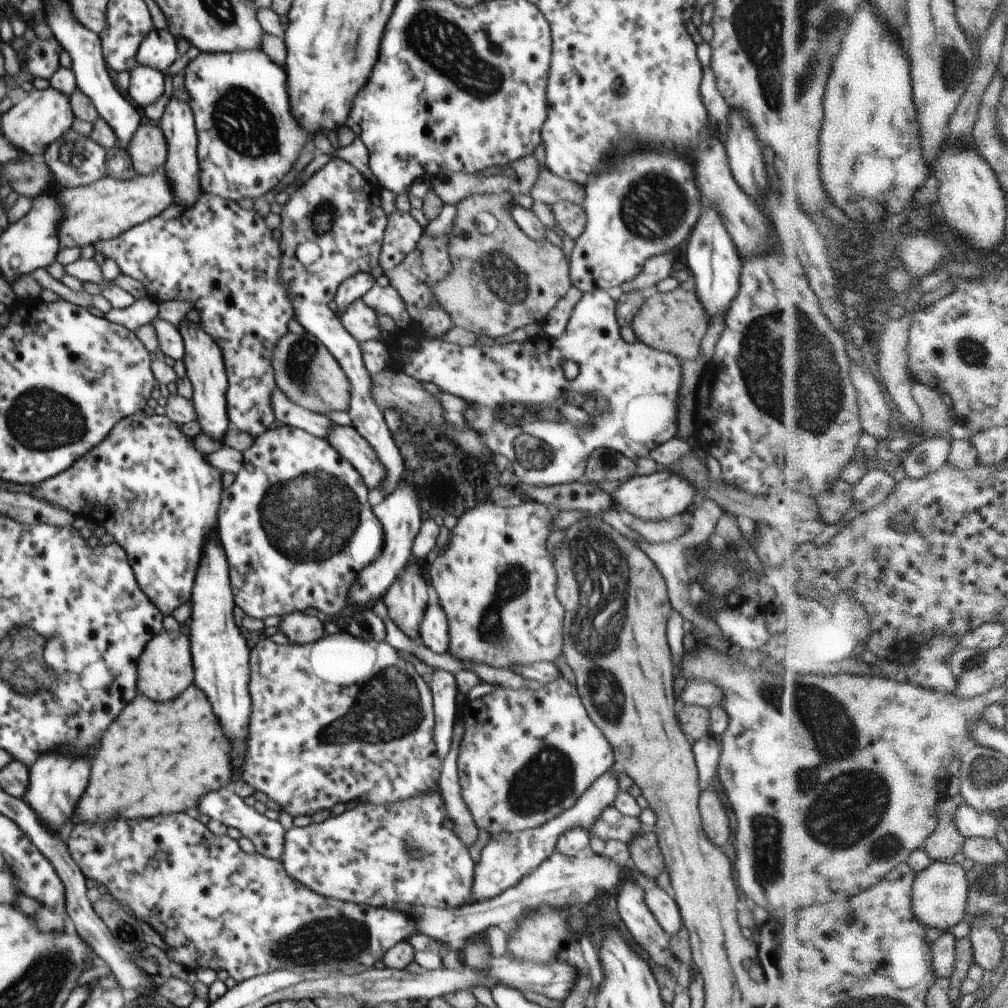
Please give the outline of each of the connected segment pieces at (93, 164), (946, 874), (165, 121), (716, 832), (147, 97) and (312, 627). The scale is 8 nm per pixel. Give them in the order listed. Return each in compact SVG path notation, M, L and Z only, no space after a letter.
M73 129L46 149L44 158L58 182L58 189L85 187L107 176L106 149L96 144L90 137L79 135Z
M935 861L930 868L918 874L913 903L916 916L924 925L948 933L948 930L954 930L960 922L967 921L969 893L971 892L971 882L967 872L964 865L951 861Z
M173 96L166 106L160 119L160 128L167 142L167 159L162 166L164 174L171 182L173 190L173 204L177 204L181 212L196 204L202 190L200 186L200 167L197 157L198 137L195 127L195 118L189 103L183 103Z
M712 788L703 790L699 797L700 814L702 814L701 818L704 818L704 832L710 842L724 849L724 844L728 842L726 838L730 836L729 820L725 808Z
M137 64L130 72L128 94L138 106L146 107L164 94L164 74L158 69Z
M298 611L284 615L278 627L290 643L298 645L319 641L331 629L318 617Z

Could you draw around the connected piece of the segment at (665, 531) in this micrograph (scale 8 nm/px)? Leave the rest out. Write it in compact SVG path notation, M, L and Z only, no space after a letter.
M630 514L623 519L632 530L640 533L649 543L665 543L676 540L690 530L691 522L686 526L683 517L672 517L665 521L645 521Z

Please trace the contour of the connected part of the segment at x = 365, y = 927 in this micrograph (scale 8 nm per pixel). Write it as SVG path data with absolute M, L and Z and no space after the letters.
M172 813L167 815L158 815L150 820L128 820L128 818L114 818L106 820L104 824L100 822L93 823L88 821L75 822L70 832L68 850L74 859L74 862L81 867L81 871L86 878L96 880L100 889L108 894L113 900L116 900L122 907L130 908L135 916L149 924L158 934L160 934L164 944L166 944L166 956L176 962L190 968L190 948L196 952L198 964L202 968L212 968L226 970L229 976L236 982L241 983L256 975L263 975L277 970L291 970L297 973L309 973L319 970L340 971L345 975L355 975L363 973L365 970L372 969L375 964L382 960L384 953L400 941L406 941L417 933L417 926L412 918L403 911L396 908L376 908L371 906L357 905L355 902L342 902L338 899L319 895L316 891L310 890L307 886L300 884L293 879L284 868L280 861L275 861L260 853L246 853L240 849L238 841L232 839L229 835L215 835L207 826L204 819L198 818L194 813Z

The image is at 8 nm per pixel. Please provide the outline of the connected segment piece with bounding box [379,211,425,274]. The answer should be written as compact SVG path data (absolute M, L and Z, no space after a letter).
M397 211L388 216L383 247L379 256L379 266L384 274L397 267L407 254L416 248L420 237L424 234L423 228L409 212Z

